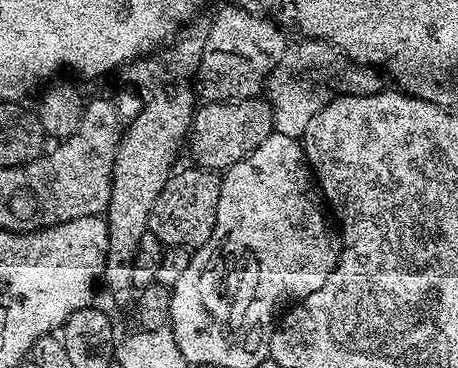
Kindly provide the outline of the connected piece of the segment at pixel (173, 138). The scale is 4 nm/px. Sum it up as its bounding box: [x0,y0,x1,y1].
[101,20,209,297]

